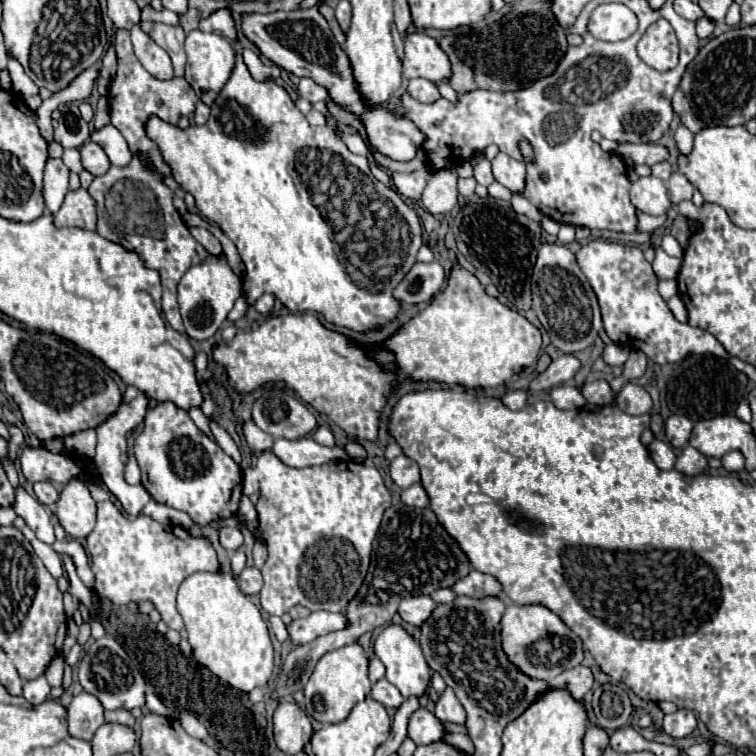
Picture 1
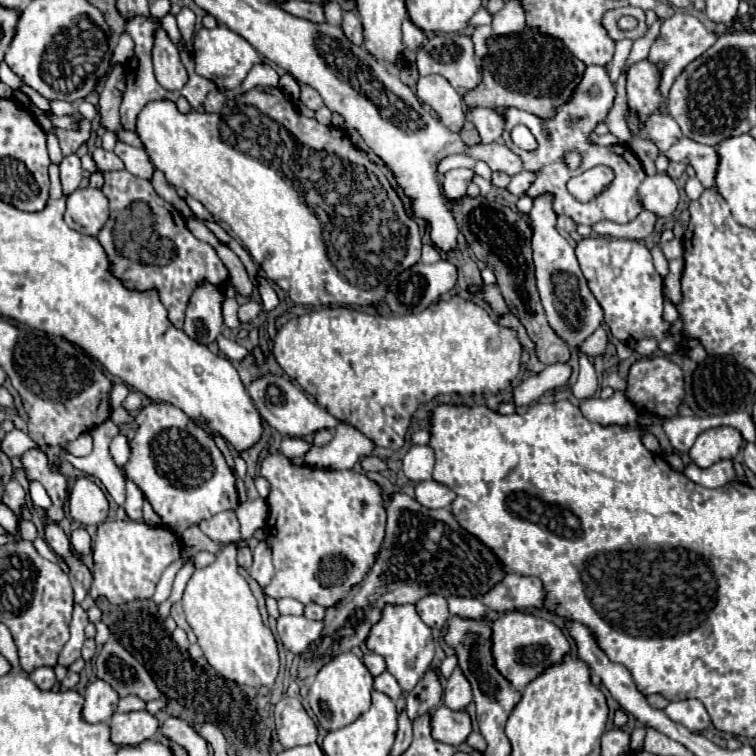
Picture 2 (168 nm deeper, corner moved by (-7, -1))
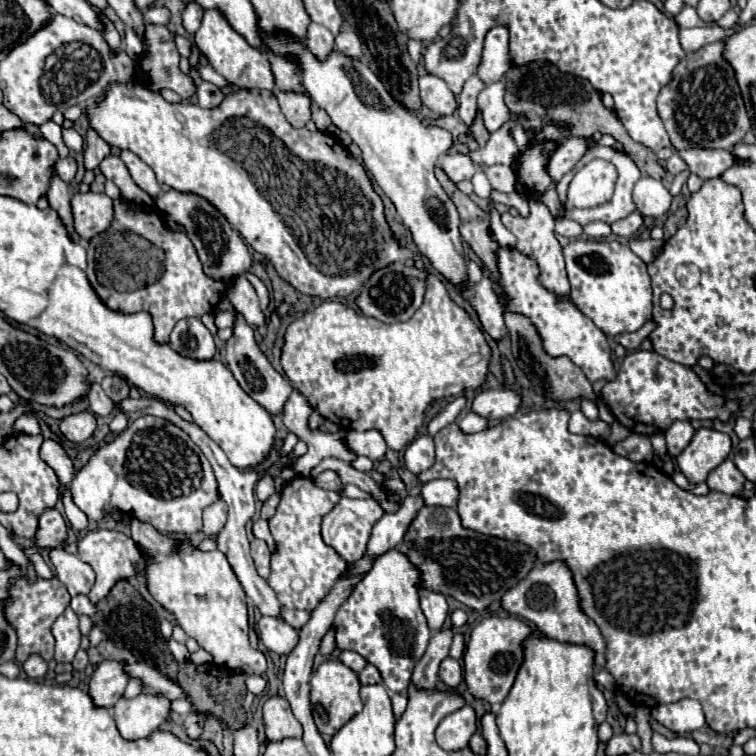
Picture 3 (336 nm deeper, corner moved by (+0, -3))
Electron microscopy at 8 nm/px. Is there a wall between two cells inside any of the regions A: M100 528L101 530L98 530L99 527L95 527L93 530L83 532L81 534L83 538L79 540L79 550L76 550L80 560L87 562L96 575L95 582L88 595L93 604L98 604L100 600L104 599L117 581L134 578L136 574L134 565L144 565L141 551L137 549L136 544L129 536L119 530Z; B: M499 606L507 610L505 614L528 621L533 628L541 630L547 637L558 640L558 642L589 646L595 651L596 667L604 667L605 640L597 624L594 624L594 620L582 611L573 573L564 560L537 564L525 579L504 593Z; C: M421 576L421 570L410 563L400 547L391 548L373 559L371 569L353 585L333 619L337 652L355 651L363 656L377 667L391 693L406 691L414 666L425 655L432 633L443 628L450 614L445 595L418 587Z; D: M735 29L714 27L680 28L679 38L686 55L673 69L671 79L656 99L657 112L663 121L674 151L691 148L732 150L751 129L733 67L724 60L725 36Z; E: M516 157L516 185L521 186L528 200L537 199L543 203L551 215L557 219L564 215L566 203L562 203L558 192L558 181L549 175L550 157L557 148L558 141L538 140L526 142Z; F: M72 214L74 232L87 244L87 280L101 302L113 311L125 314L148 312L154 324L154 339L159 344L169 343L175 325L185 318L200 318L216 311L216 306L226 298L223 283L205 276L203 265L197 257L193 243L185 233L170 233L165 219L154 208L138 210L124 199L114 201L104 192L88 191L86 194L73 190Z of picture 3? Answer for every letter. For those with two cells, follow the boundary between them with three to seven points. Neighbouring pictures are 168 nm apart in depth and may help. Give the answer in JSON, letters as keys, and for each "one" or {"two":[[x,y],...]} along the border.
{"A":"one","B":"one","C":{"two":[[420,587],[418,589],[419,607],[432,632]]},"D":{"two":[[721,41],[712,41],[699,49],[686,53]]},"E":"one","F":{"two":[[114,201],[111,223],[107,228],[96,233],[86,243]]}}

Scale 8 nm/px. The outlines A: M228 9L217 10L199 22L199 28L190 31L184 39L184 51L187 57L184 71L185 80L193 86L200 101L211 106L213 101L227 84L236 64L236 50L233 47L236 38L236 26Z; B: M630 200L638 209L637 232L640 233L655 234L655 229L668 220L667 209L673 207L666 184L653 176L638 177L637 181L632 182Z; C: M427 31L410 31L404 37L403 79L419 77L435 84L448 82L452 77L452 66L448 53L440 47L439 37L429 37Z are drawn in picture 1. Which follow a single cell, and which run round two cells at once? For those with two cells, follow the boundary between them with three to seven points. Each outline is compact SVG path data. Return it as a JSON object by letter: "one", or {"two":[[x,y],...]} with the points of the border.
{"A":{"two":[[198,28],[206,31],[218,31],[232,41]]},"B":{"two":[[638,211],[654,215],[667,215]]},"C":"one"}

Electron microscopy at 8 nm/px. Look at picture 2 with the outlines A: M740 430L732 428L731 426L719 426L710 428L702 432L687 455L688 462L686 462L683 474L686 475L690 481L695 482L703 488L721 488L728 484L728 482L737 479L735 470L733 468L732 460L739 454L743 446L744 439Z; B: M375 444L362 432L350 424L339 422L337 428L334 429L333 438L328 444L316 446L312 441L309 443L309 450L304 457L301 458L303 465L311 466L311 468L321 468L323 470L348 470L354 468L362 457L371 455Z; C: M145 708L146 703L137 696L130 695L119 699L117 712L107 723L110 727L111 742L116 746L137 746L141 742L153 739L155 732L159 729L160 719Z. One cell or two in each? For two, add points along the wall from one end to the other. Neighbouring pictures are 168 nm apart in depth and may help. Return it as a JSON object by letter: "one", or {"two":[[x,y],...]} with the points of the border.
{"A":{"two":[[732,459],[720,459],[706,467],[700,467],[692,460],[688,460]]},"B":"one","C":{"two":[[145,709],[132,710],[126,713],[117,712]]}}

